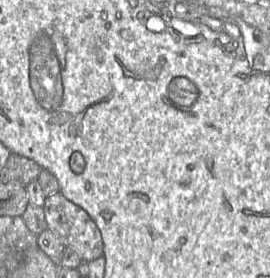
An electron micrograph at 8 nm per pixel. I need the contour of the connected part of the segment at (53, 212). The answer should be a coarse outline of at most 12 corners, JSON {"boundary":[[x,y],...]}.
{"boundary":[[58,191],[46,196],[47,228],[87,262],[104,256],[101,231]]}

